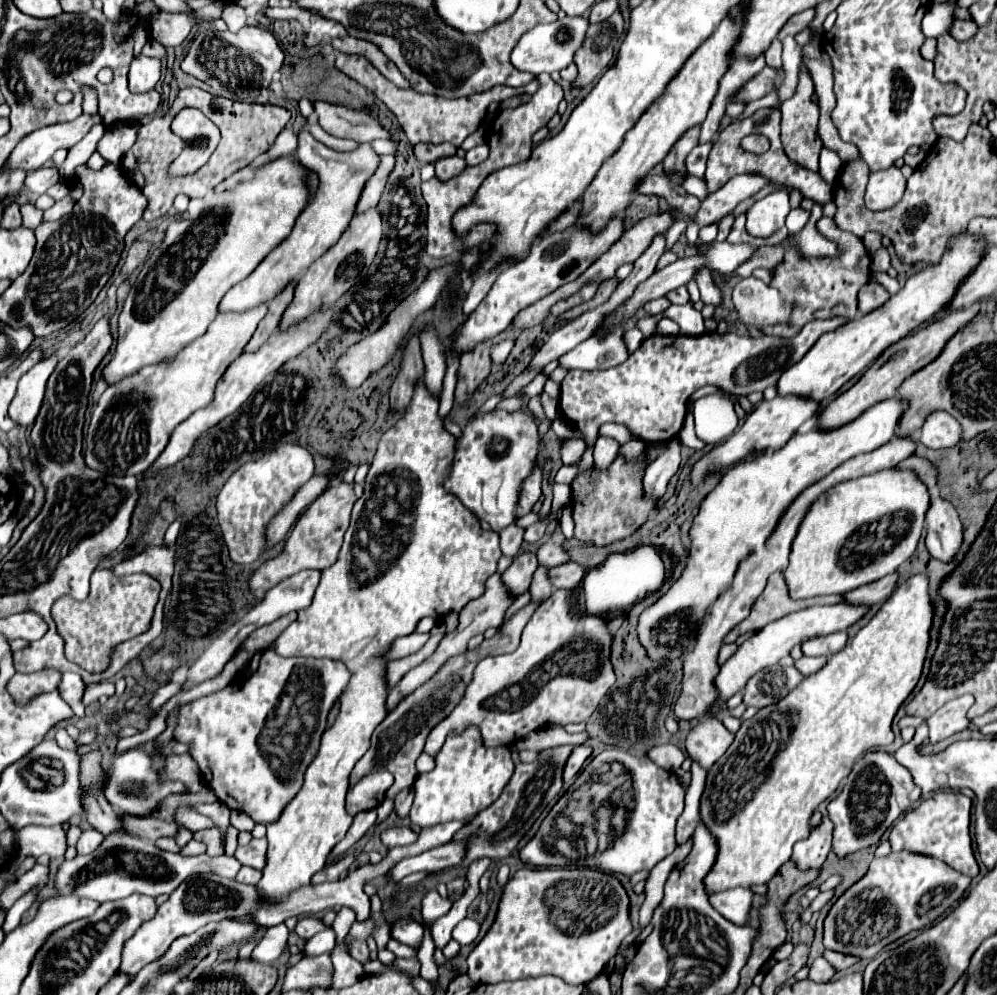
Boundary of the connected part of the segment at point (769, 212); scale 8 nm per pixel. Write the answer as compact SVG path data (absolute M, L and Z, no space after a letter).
M775 191L765 199L757 201L747 211L747 231L753 237L769 237L785 225L789 213L789 193Z

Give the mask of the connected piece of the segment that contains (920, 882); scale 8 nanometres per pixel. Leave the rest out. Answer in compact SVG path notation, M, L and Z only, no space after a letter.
M893 851L885 857L875 857L869 871L829 909L823 945L831 951L871 959L895 939L937 921L961 899L969 883L971 877L955 871L945 861L923 853Z

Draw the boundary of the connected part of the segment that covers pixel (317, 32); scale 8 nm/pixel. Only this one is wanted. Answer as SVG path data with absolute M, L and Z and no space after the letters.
M317 13L311 15L311 27L307 31L307 37L305 37L305 45L311 47L311 45L317 45L321 43L323 35L331 35L331 37L345 37L347 35L347 27L341 25L339 21L333 21L333 19L325 19Z

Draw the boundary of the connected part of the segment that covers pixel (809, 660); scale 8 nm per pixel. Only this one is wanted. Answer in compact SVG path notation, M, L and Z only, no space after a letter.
M801 657L799 661L795 661L795 667L803 673L803 675L813 675L817 673L821 667L825 667L827 657Z

